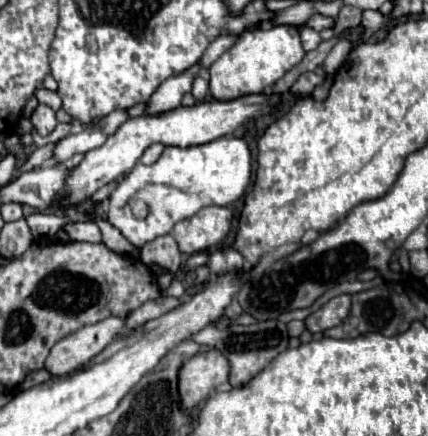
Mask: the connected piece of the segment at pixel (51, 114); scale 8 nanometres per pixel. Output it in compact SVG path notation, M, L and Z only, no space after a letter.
M38 104L38 108L34 110L30 120L32 120L32 124L34 124L34 128L36 128L36 132L40 136L48 136L58 124L56 112L50 106L46 106L46 104Z

